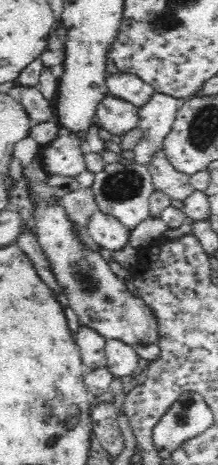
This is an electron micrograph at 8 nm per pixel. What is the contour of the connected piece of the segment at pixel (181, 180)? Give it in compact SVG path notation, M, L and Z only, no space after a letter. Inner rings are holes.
M161 148L152 152L144 166L152 175L154 189L162 191L173 201L184 201L195 190L190 175L177 171Z

